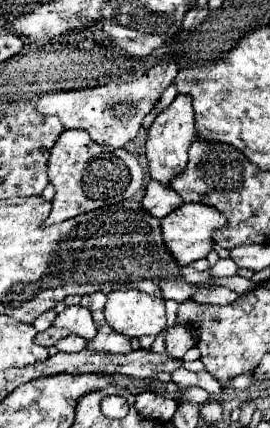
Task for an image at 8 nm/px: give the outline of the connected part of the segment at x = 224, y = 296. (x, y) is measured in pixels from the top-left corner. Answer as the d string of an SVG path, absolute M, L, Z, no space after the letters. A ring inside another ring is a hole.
M216 287L216 289L200 289L198 293L192 295L192 299L196 303L214 303L214 305L228 305L234 299L238 299L238 295L226 287Z

